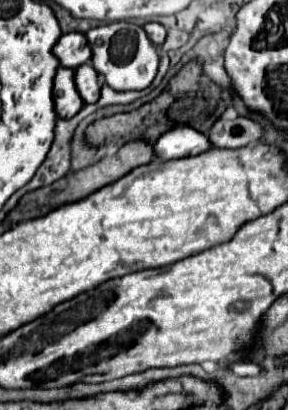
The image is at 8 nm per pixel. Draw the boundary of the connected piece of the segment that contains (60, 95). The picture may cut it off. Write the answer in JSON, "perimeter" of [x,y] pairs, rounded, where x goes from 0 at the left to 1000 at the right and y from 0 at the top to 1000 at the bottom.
{"perimeter":[[[208,163],[194,173],[194,193],[188,193],[188,261],[194,261],[194,280],[208,290],[250,290],[278,261],[285,261],[285,241],[271,237],[271,222],[257,217],[257,173]]]}

